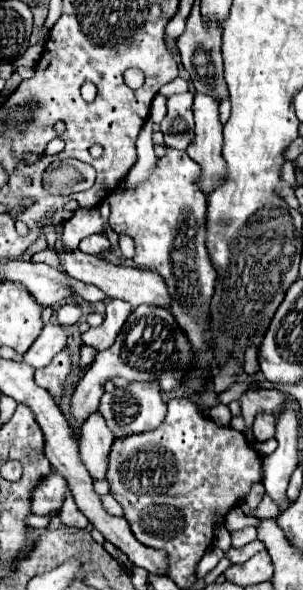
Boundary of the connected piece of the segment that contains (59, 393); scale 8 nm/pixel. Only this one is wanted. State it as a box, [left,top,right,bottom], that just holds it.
[35,347,71,405]

